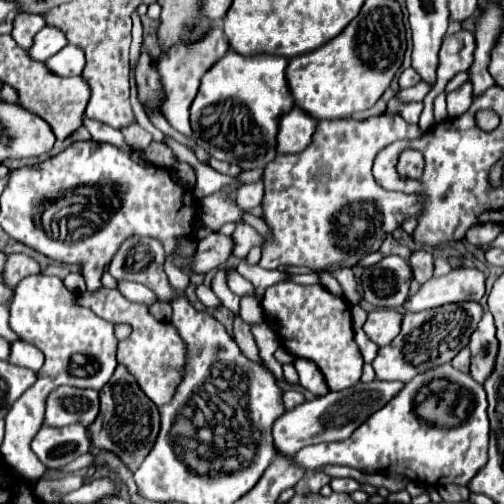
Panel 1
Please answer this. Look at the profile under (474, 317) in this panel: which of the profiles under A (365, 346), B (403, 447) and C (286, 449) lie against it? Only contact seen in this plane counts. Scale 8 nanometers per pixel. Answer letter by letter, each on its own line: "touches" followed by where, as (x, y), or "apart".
A: touches (375, 356)
B: touches (426, 370)
C: touches (390, 380)

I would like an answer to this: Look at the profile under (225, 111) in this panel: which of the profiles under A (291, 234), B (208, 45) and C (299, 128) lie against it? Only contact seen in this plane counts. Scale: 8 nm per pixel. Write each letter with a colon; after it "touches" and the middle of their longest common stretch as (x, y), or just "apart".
A: touches (271, 160)
B: touches (198, 91)
C: touches (277, 128)

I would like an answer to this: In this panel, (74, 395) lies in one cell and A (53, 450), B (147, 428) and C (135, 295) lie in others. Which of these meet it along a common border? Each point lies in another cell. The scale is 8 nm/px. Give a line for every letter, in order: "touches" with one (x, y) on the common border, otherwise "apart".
A: touches (66, 424)
B: touches (98, 411)
C: apart

